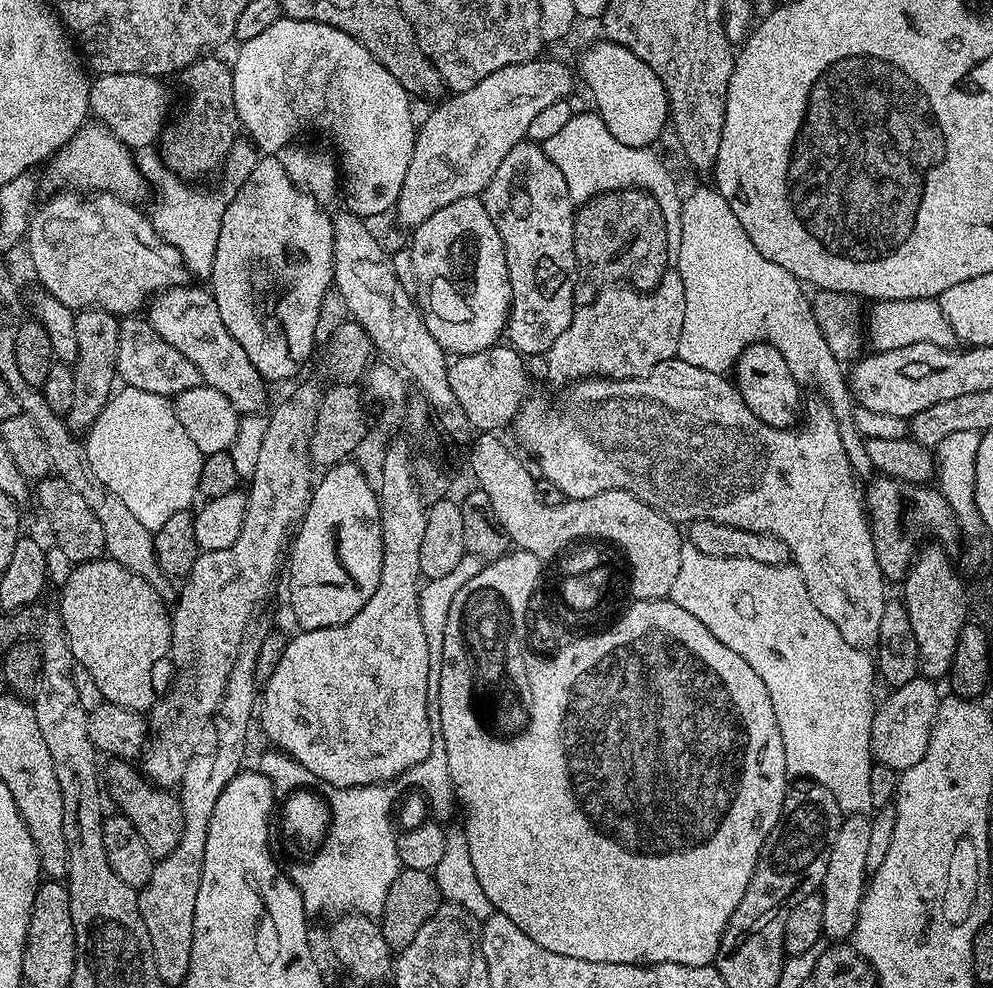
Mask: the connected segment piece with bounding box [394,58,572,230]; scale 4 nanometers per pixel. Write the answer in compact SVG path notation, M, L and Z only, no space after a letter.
M544 59L495 70L465 92L449 95L449 100L441 99L441 104L424 121L419 121L414 154L394 209L394 216L408 230L416 229L430 214L440 212L450 202L458 202L458 198L480 196L490 178L494 178L502 158L527 137L530 122L552 103L568 96L572 88L571 70L556 60Z

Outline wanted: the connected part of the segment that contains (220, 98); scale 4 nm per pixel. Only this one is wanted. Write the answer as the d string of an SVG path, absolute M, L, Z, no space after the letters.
M204 58L199 61L198 69L189 78L193 100L188 104L188 112L180 112L176 121L169 123L160 133L159 139L164 144L164 152L168 152L168 164L176 168L176 172L184 172L184 176L200 176L200 172L213 174L223 165L231 148L238 143L242 129L240 119L234 110L234 94L232 93L232 69L216 58Z

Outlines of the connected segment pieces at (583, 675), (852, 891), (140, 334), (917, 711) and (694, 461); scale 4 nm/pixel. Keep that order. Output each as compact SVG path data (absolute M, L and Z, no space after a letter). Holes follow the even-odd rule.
M509 550L503 556L499 556L497 560L487 561L481 567L480 572L476 574L476 580L466 582L462 586L462 590L458 590L454 594L454 598L446 610L444 645L442 646L442 658L439 661L438 679L440 681L437 684L435 681L434 684L434 704L435 707L436 704L440 707L438 734L444 739L452 789L456 792L456 799L462 812L464 808L462 827L466 834L466 842L470 842L470 862L474 862L474 874L478 874L478 883L481 884L482 890L486 890L486 898L490 898L493 909L499 915L510 918L510 922L514 922L514 926L518 926L518 930L522 930L522 934L526 934L526 938L534 938L534 942L538 942L538 946L546 946L546 950L550 950L554 954L566 954L566 958L582 958L586 962L606 962L607 964L661 964L662 962L674 962L682 966L712 964L720 949L722 934L730 922L730 914L734 914L738 902L742 902L742 894L746 894L746 886L750 886L750 878L756 869L760 851L764 849L766 838L778 822L780 811L784 805L784 794L788 791L790 783L790 777L786 770L786 754L782 750L782 734L778 730L778 718L774 714L770 694L766 694L766 682L762 682L762 678L758 678L758 674L754 674L754 670L750 670L748 663L742 658L738 658L738 654L734 654L734 650L730 650L730 646L722 646L722 642L718 642L718 638L714 638L714 634L710 634L710 630L706 630L706 626L702 626L702 622L698 622L698 618L694 618L694 614L682 610L682 606L675 604L671 598L665 598L657 603L640 604L640 607L632 609L626 618L615 621L612 632L608 632L607 635L599 634L599 639L588 640L587 643L575 644L575 647L564 652L564 655L557 657L551 664L532 662L531 680L510 680L510 666L506 664L506 654L508 654L510 634L512 634L512 626L514 626L512 611L517 612L518 616L522 615L524 603L529 594L537 595L538 585L535 583L535 576L541 571L542 565L537 559L533 559L532 556L517 555L513 550ZM480 585L488 585L489 588L503 592L506 599L500 600L500 594L498 594L498 620L502 618L502 626L498 626L498 656L502 656L502 658L488 658L488 646L492 652L496 652L496 644L472 642L472 588L479 588Z
M848 814L840 821L840 829L832 843L830 862L822 885L822 926L823 935L832 942L844 942L851 937L860 903L864 897L866 877L869 875L866 866L866 850L870 846L870 820L864 814Z
M124 318L120 320L118 334L118 354L116 355L116 375L129 388L146 390L150 394L174 398L191 388L201 387L200 372L186 358L186 354L178 354L166 338L158 334L144 318Z
M918 674L906 682L906 686L891 689L881 704L879 701L872 714L872 754L875 763L885 764L899 774L914 766L914 762L922 762L930 746L934 718L942 699L941 693L936 693L936 687L933 681Z
M675 358L654 366L648 376L640 377L637 380L583 379L573 383L568 390L564 401L560 404L560 412L548 404L539 404L538 401L529 399L520 407L520 413L516 415L514 421L517 438L530 451L536 452L536 460L540 463L541 474L561 492L561 497L581 500L582 498L594 498L594 494L599 492L621 488L624 492L634 494L639 500L648 498L648 503L652 500L660 500L661 502L664 500L670 502L672 500L706 500L706 504L720 504L720 502L732 500L740 494L748 494L750 504L758 502L758 506L762 506L762 510L764 510L764 506L770 506L774 510L816 510L816 530L830 530L830 546L846 546L851 554L872 554L874 552L875 546L872 542L872 532L865 511L865 501L858 489L852 485L848 475L848 471L854 467L854 464L852 460L848 460L848 452L844 449L840 428L832 414L833 405L828 404L825 400L813 398L809 404L807 401L802 408L804 417L799 426L791 428L766 426L761 420L754 418L754 414L750 414L746 402L742 402L742 394L727 375L710 370L698 370L698 366L690 366L690 362L682 362Z

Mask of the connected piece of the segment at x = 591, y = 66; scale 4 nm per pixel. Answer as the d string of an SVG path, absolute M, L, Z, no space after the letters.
M615 40L598 42L581 54L580 72L596 99L595 111L618 142L638 148L655 145L664 124L666 128L669 123L670 105L658 74L638 54Z

